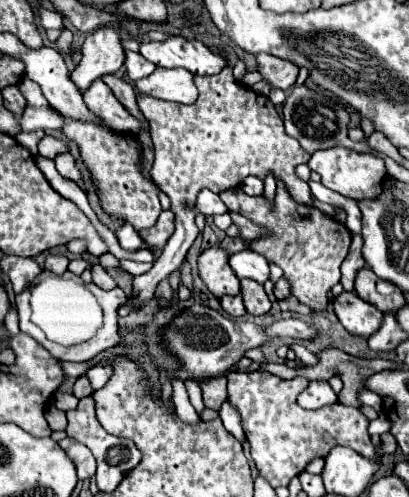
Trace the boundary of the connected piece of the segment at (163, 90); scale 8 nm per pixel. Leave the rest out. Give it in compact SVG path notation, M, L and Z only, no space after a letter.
M156 69L152 75L136 81L136 87L140 93L164 99L164 101L176 101L176 103L194 103L198 97L198 89L194 85L194 75L184 69Z

